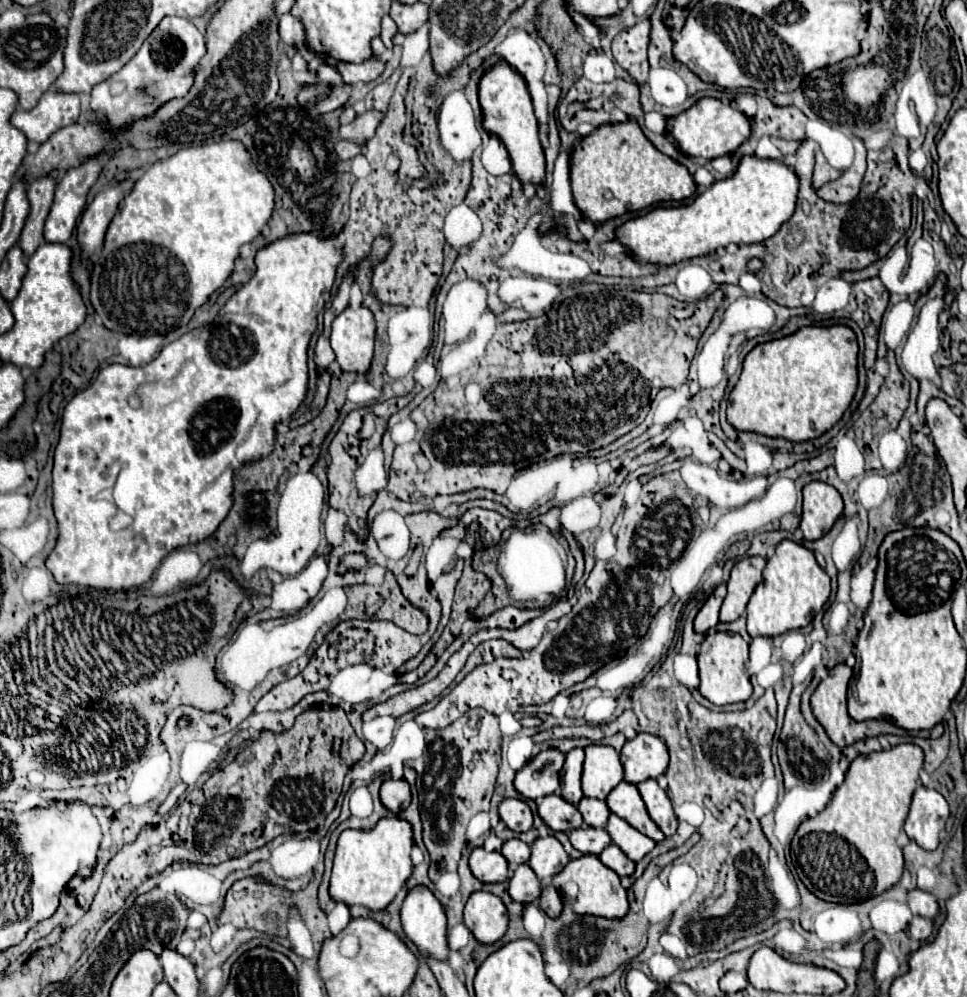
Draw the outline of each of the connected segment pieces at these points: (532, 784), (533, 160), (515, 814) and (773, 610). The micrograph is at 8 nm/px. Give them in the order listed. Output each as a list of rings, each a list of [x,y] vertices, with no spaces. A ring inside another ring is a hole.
[[[557,749],[541,751],[535,759],[531,759],[517,775],[515,775],[515,789],[525,799],[543,799],[559,789],[559,771],[563,767],[565,755]]]
[[[505,61],[491,65],[479,81],[479,105],[483,111],[483,129],[487,133],[495,133],[505,143],[519,181],[541,185],[545,181],[545,155],[539,143],[537,119],[525,77]]]
[[[503,799],[499,805],[499,817],[513,833],[525,833],[533,825],[533,813],[521,799]]]
[[[781,541],[773,557],[767,559],[763,581],[747,603],[747,633],[751,637],[777,637],[785,631],[801,629],[823,609],[829,593],[829,575],[817,565],[815,555],[795,541]]]

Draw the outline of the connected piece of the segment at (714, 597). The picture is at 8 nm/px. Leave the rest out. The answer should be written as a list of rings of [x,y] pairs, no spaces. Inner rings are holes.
[[[725,583],[717,585],[715,591],[711,593],[711,597],[705,601],[703,609],[695,617],[695,631],[697,633],[707,633],[709,629],[713,629],[719,623],[719,609],[721,609],[725,595],[727,595]]]

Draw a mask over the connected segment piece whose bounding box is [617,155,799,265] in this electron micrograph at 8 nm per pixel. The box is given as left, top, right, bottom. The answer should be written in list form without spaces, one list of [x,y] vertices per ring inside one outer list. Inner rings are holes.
[[[755,155],[741,157],[735,173],[727,179],[715,181],[705,193],[701,193],[693,203],[681,207],[657,207],[649,213],[627,221],[623,227],[617,229],[617,241],[633,249],[633,257],[639,261],[649,261],[657,265],[675,265],[693,257],[707,255],[717,247],[727,247],[729,243],[763,243],[765,239],[773,237],[779,227],[795,213],[799,191],[797,173],[785,165],[783,161],[775,159],[759,159]]]

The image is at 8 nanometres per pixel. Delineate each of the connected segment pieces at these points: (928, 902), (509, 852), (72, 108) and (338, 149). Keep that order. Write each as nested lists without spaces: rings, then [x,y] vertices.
[[[913,889],[907,893],[907,905],[915,915],[925,919],[935,919],[939,915],[939,903],[935,895],[921,889]]]
[[[509,839],[509,841],[503,843],[501,855],[507,859],[509,865],[521,865],[521,863],[527,863],[527,859],[531,855],[531,849],[521,839]]]
[[[49,89],[43,93],[39,103],[29,109],[17,109],[11,123],[21,129],[29,141],[45,143],[53,133],[69,127],[79,117],[79,95]]]
[[[341,139],[337,145],[335,145],[335,153],[341,161],[347,161],[347,159],[353,159],[355,155],[359,155],[363,149],[363,143],[355,143],[355,141],[349,141],[349,139]]]

